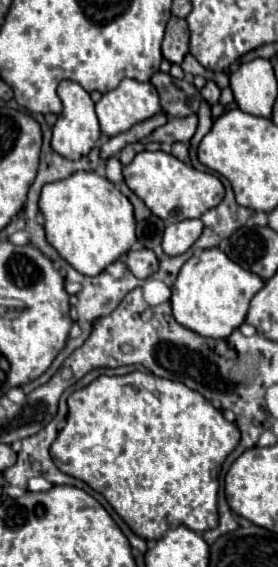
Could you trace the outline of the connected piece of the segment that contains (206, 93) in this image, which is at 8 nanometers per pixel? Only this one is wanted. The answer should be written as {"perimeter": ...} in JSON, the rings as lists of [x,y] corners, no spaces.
{"perimeter":[[[206,81],[206,85],[202,87],[202,97],[204,97],[210,105],[216,105],[216,103],[218,103],[218,97],[220,97],[220,87],[218,87],[214,81]]]}

